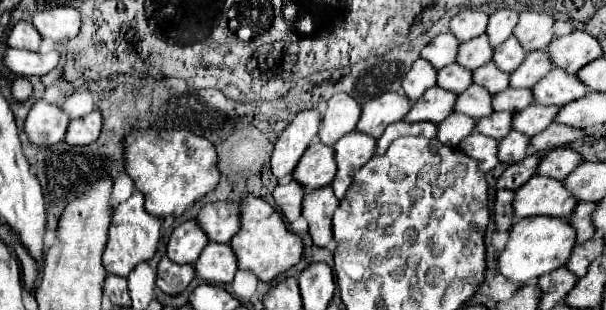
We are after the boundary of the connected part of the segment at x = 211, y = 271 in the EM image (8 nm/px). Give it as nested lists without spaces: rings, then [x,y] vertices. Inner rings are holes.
[[[207,243],[193,267],[195,273],[207,283],[231,283],[237,271],[237,261],[229,245]]]

